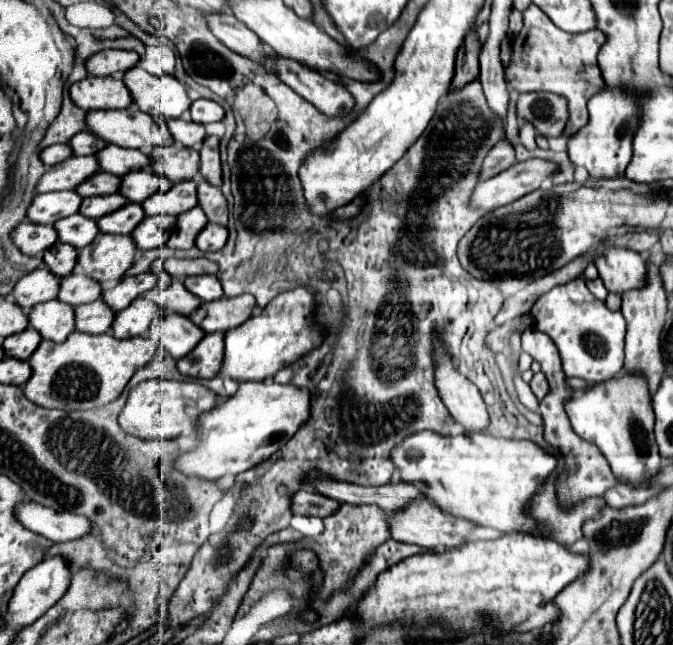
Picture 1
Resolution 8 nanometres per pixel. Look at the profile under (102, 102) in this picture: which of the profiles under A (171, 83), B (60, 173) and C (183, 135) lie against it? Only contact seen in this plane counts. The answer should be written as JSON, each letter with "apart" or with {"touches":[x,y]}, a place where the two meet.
{"A":{"touches":[129,91]},"B":"apart","C":"apart"}

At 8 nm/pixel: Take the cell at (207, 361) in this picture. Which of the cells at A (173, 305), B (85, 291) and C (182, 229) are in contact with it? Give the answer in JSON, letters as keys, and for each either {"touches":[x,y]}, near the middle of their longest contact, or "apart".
{"A":"apart","B":"apart","C":"apart"}

